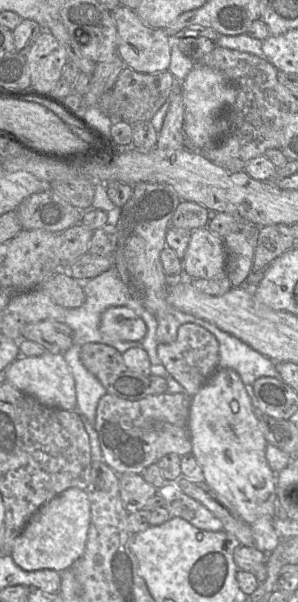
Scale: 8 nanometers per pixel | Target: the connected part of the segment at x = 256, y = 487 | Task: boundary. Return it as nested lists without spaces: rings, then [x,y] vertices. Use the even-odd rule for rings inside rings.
[[[219,368],[191,397],[189,432],[192,454],[202,468],[204,481],[213,491],[225,498],[237,514],[250,526],[257,550],[270,554],[281,541],[273,527],[275,517],[275,474],[269,467],[265,449],[267,441],[254,415],[252,402],[245,385],[236,371]]]

